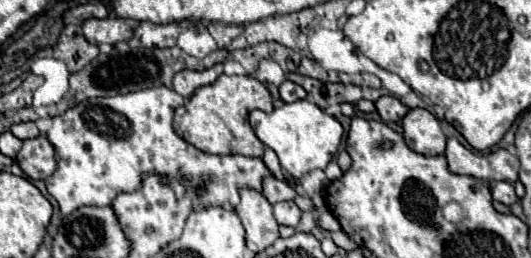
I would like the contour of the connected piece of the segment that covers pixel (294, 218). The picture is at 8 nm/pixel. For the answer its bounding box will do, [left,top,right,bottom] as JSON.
[274,200,302,226]

